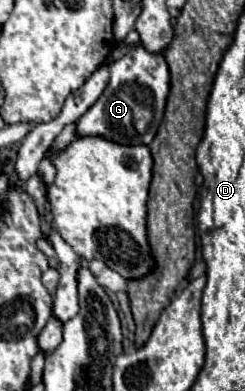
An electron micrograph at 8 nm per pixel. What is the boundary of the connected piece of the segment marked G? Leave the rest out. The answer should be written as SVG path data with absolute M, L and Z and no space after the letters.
M143 47L131 49L127 55L123 55L119 61L109 65L111 79L103 91L103 95L97 99L97 103L77 121L77 133L79 137L87 135L103 135L115 143L121 145L149 145L157 133L157 127L161 123L163 111L165 111L165 101L169 93L169 67L167 61L161 53L151 53Z

